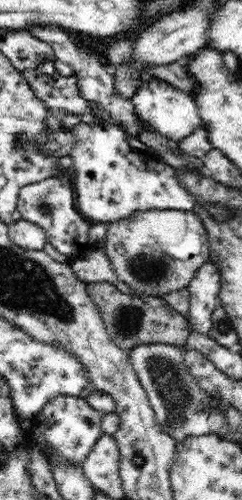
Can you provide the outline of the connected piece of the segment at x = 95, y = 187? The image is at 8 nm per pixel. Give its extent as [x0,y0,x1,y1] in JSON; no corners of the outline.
[69,121,196,224]

